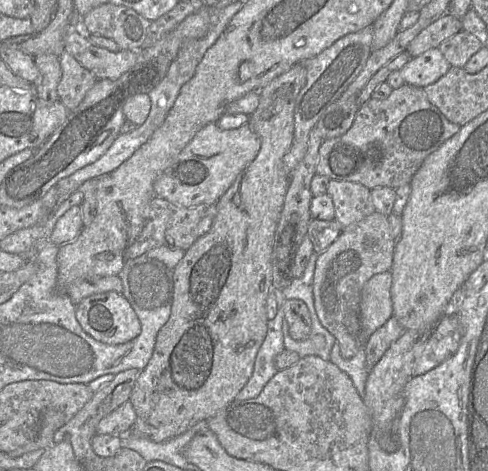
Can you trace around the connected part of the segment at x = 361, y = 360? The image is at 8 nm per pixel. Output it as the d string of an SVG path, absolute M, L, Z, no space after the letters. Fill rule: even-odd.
M335 343L331 349L330 360L348 374L358 393L363 397L369 376L366 369L365 347L360 347L352 357L346 357L343 346Z

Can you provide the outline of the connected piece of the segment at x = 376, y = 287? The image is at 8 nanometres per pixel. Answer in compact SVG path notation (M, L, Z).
M391 270L375 274L364 285L360 302L364 339L370 337L393 316L391 288Z

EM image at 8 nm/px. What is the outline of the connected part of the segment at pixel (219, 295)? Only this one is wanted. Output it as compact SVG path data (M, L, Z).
M297 64L287 72L280 74L268 85L258 91L260 101L257 109L249 116L249 125L260 139L260 149L254 160L236 177L232 185L216 203L216 216L208 232L199 237L191 247L186 250L182 260L173 269L174 293L171 315L169 320L159 330L151 359L147 366L139 371L129 402L136 412L136 420L131 433L143 436L154 442L163 442L174 438L196 423L207 421L221 409L236 399L239 391L245 386L252 375L257 353L266 337L268 329L267 298L274 287L273 279L273 249L277 225L285 201L285 195L289 186L291 173L284 165L283 159L292 145L294 136L294 108L296 98L306 83L307 72Z

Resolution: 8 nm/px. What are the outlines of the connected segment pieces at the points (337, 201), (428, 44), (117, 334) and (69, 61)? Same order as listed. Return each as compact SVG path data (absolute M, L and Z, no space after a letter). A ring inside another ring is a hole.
M331 179L327 193L334 203L335 219L343 228L362 221L376 211L371 190L361 183Z
M451 13L442 15L423 29L407 46L411 58L417 57L431 48L438 48L447 38L462 30L462 22Z
M122 293L93 294L75 307L76 319L94 339L107 344L123 344L136 338L141 323Z
M67 51L59 56L59 63L62 76L57 93L67 110L72 111L95 85L97 78Z

